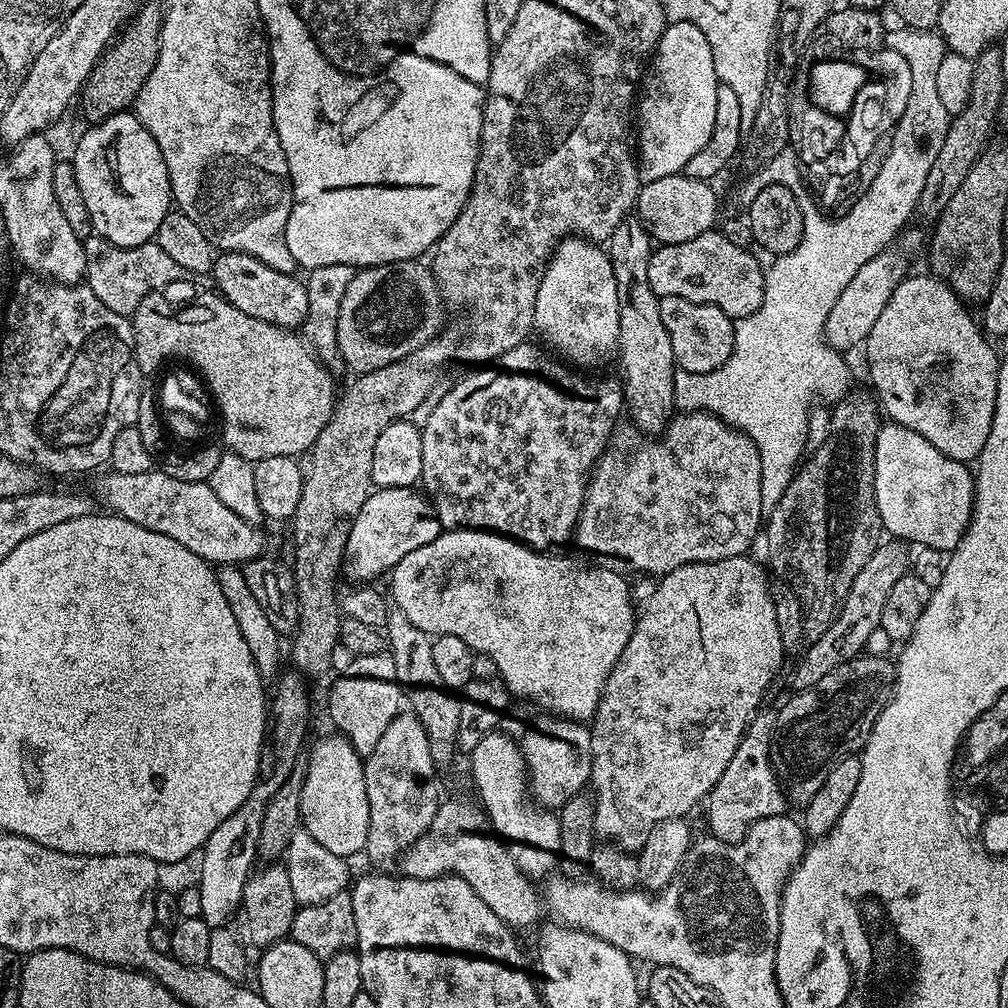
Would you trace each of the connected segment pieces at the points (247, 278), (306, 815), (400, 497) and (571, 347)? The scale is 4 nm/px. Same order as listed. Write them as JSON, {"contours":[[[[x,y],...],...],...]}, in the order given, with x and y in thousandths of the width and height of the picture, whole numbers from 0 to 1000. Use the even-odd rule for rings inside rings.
{"contours":[[[[239,250],[215,253],[210,260],[209,277],[214,277],[217,293],[228,299],[240,312],[275,321],[278,325],[297,326],[304,315],[305,281],[297,273],[264,264],[256,256]]],[[[328,728],[329,730],[321,730],[310,742],[306,754],[304,750],[304,765],[302,768],[302,779],[300,780],[300,800],[298,801],[298,815],[300,821],[307,825],[313,834],[318,839],[323,839],[330,847],[335,847],[342,851],[349,851],[352,845],[360,846],[365,836],[365,824],[367,823],[367,796],[363,792],[363,772],[361,771],[361,759],[357,747],[351,744],[349,737],[343,731],[336,728]]],[[[385,483],[372,485],[360,499],[348,520],[344,532],[339,569],[349,579],[369,577],[379,567],[384,568],[403,550],[426,541],[438,530],[437,516],[428,497],[412,483]]],[[[564,236],[553,244],[534,284],[530,325],[533,330],[536,328],[535,336],[545,346],[553,345],[564,362],[591,361],[602,349],[612,348],[613,284],[609,280],[607,259],[594,241]]]]}

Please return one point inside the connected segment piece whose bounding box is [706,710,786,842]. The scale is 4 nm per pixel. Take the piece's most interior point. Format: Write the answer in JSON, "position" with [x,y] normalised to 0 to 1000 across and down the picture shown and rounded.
{"position":[743,784]}

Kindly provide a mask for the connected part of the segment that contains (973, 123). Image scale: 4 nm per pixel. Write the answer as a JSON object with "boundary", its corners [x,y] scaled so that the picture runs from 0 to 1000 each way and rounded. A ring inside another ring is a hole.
{"boundary":[[[981,46],[966,60],[966,85],[962,89],[962,101],[958,101],[958,109],[954,113],[943,116],[938,129],[938,141],[935,141],[935,149],[931,149],[931,157],[927,157],[927,165],[923,165],[923,173],[919,176],[919,185],[915,185],[912,213],[928,216],[938,208],[942,196],[946,196],[950,185],[958,181],[958,173],[966,165],[973,151],[980,146],[984,131],[984,123],[989,122],[992,114],[992,102],[998,93],[998,76],[994,73],[994,54],[991,47]]]}

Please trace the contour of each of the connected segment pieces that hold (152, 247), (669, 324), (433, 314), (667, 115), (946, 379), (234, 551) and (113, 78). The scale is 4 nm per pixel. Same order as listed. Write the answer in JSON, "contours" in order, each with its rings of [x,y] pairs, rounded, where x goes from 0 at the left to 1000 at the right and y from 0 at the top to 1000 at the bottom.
{"contours":[[[[94,232],[82,235],[82,240],[85,252],[83,278],[87,286],[97,292],[101,304],[109,304],[113,312],[130,314],[141,296],[166,287],[166,282],[175,282],[179,277],[184,277],[181,264],[177,264],[177,260],[173,260],[173,256],[169,256],[169,252],[165,252],[165,248],[153,240],[122,246]]],[[[661,294],[656,297],[655,311],[657,323],[661,323],[661,331],[665,331],[665,343],[669,347],[674,368],[700,371],[704,367],[712,367],[712,363],[722,358],[728,347],[730,322],[727,314],[712,308],[712,304]]],[[[416,257],[400,258],[390,262],[374,262],[372,266],[358,266],[353,269],[343,292],[339,292],[339,308],[335,308],[335,347],[342,362],[350,365],[350,370],[370,369],[379,363],[387,363],[400,353],[423,343],[441,324],[442,303],[435,280],[428,265]]],[[[667,22],[660,27],[659,32],[655,36],[654,42],[651,44],[651,50],[645,57],[645,67],[647,63],[647,72],[640,74],[637,79],[637,90],[633,95],[633,123],[635,119],[635,147],[633,143],[633,166],[635,168],[636,180],[642,181],[653,177],[661,177],[662,174],[673,174],[678,172],[681,161],[685,161],[685,157],[688,157],[688,153],[692,153],[692,149],[696,149],[696,145],[700,145],[700,141],[704,141],[704,133],[708,129],[708,104],[712,102],[712,80],[710,70],[708,69],[708,58],[704,50],[704,44],[700,42],[700,34],[696,34],[696,30],[692,30],[692,26],[688,26],[685,22]]],[[[901,272],[897,275],[897,278],[887,288],[887,292],[883,292],[883,300],[879,300],[879,308],[875,308],[875,312],[871,312],[871,319],[867,319],[867,323],[863,323],[863,331],[856,342],[855,348],[861,352],[861,373],[865,376],[866,383],[864,382],[864,384],[867,386],[867,392],[876,412],[882,418],[914,431],[939,453],[954,458],[962,458],[971,453],[977,442],[978,435],[981,434],[982,423],[985,419],[985,409],[989,397],[990,352],[988,353],[987,347],[980,342],[982,340],[981,334],[974,328],[973,322],[967,316],[964,318],[963,312],[956,307],[959,306],[957,299],[948,293],[946,287],[938,278],[933,277],[928,272],[920,273],[907,274],[907,272]]],[[[158,466],[145,470],[104,468],[104,472],[94,473],[93,492],[107,503],[104,505],[108,509],[125,514],[145,526],[165,530],[165,534],[173,534],[177,542],[185,542],[188,550],[196,550],[196,554],[211,562],[241,562],[263,551],[262,532],[254,525],[255,521],[220,502],[220,498],[216,498],[216,490],[212,490],[204,478],[177,478],[177,474],[169,474],[169,470]]],[[[140,3],[126,27],[103,49],[99,60],[92,65],[91,72],[77,92],[77,107],[79,103],[88,124],[116,115],[118,111],[126,111],[134,104],[135,95],[149,75],[153,62],[157,60],[160,19],[161,8],[158,3]]]]}

